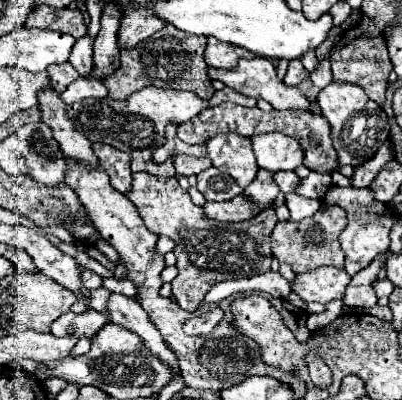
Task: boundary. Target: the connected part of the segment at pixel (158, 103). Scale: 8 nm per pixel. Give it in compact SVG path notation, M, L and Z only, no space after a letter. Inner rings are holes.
M144 87L130 95L126 101L112 101L108 97L104 99L84 99L78 103L68 105L68 119L74 123L74 127L86 135L90 141L100 141L112 147L118 147L126 151L132 157L132 171L146 171L150 175L160 177L174 177L174 157L172 155L166 163L154 163L152 153L156 147L160 147L166 141L166 127L168 125L182 125L190 121L194 115L200 115L204 109L210 109L222 101L234 101L244 107L254 107L258 101L252 97L246 97L242 93L232 91L230 87L224 87L216 91L210 101L196 97L194 93L186 91L174 91L174 89L158 89L158 87Z

